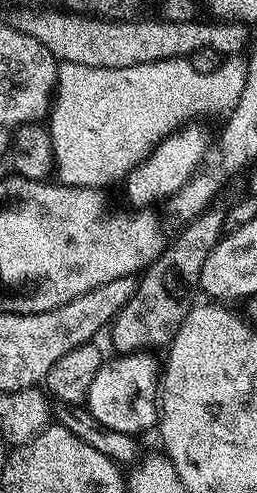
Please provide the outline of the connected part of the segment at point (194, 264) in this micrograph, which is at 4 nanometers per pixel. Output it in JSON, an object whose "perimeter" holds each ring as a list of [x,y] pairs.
{"perimeter":[[[219,204],[211,205],[208,210],[205,210],[193,222],[185,226],[176,235],[178,238],[174,242],[172,239],[165,249],[161,251],[161,255],[145,267],[143,273],[137,278],[135,296],[131,296],[131,300],[127,300],[127,304],[117,313],[117,317],[111,323],[113,346],[117,354],[149,352],[154,349],[152,346],[168,347],[173,337],[177,334],[177,329],[181,327],[183,320],[189,315],[189,311],[194,305],[193,290],[195,294],[197,277],[203,268],[203,260],[207,260],[211,248],[215,248],[217,241],[223,237],[223,229],[226,227],[226,224],[226,207],[224,205],[221,207]]]}

